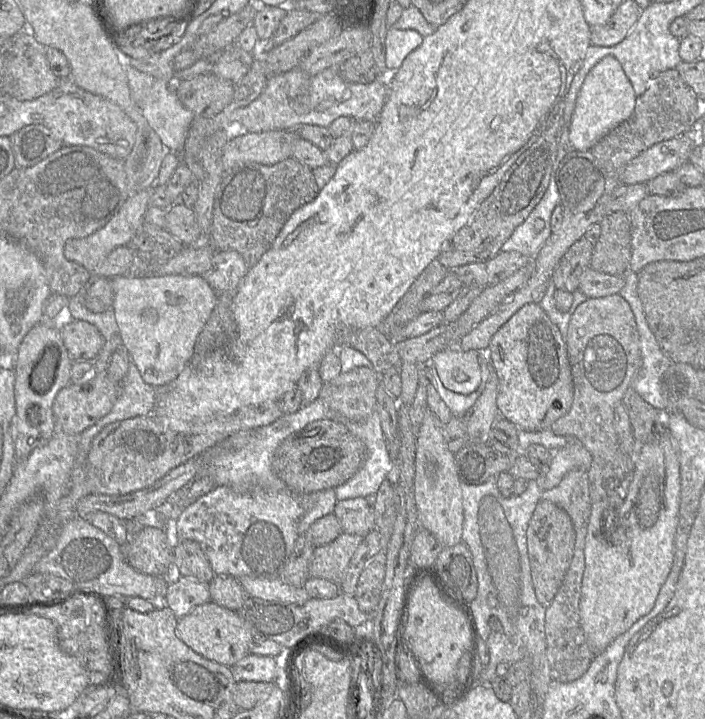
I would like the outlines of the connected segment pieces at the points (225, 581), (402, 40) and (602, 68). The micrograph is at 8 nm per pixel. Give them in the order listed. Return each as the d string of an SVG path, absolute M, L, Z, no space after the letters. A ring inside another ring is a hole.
M215 575L208 585L210 601L232 611L237 611L249 596L239 580L231 576Z
M389 27L385 39L386 67L396 72L404 59L421 45L423 39L424 37L415 30L399 30Z
M612 56L600 60L587 74L578 94L569 129L574 150L586 151L632 115L636 95L621 64Z

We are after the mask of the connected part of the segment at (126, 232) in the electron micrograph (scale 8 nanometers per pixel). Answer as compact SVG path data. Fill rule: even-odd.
M150 189L132 193L118 213L101 229L88 237L68 240L64 247L65 257L93 273L110 252L118 247L127 246L133 237L138 234L144 222L144 214L149 206L149 198Z

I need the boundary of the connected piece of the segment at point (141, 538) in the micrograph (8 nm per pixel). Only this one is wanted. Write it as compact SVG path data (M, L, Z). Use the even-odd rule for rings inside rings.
M143 527L137 533L129 535L129 541L122 550L129 565L141 573L162 576L172 568L172 548L163 527Z

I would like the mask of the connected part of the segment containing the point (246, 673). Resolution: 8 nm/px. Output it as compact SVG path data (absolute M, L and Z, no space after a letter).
M248 653L230 668L236 682L273 682L277 677L277 659L271 656Z

